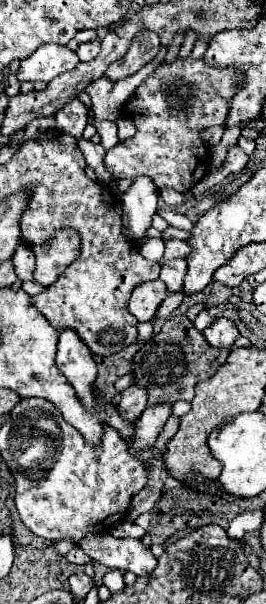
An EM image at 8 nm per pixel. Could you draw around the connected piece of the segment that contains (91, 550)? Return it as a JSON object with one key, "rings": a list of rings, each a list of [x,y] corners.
{"rings":[[[91,534],[85,536],[79,542],[79,546],[91,560],[97,560],[107,568],[115,568],[121,572],[133,572],[137,576],[145,576],[151,574],[153,568],[157,566],[157,558],[141,540]]]}

